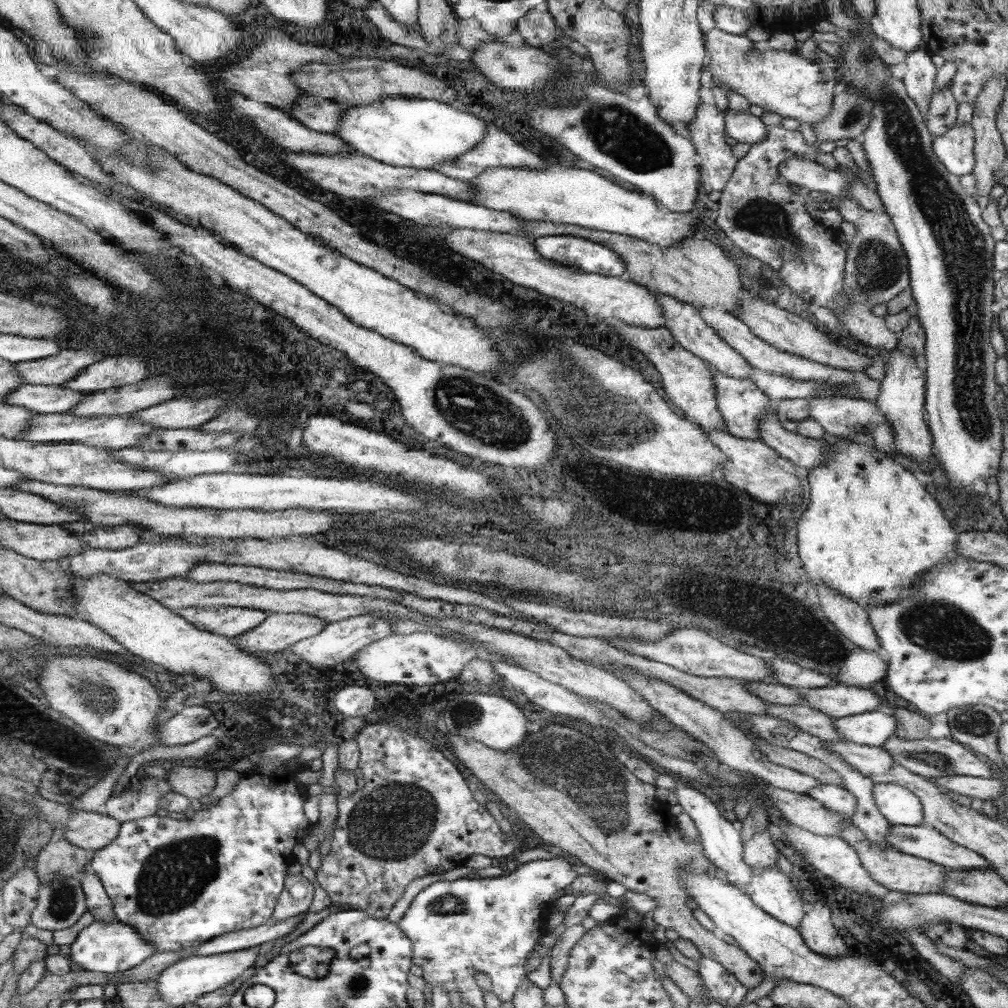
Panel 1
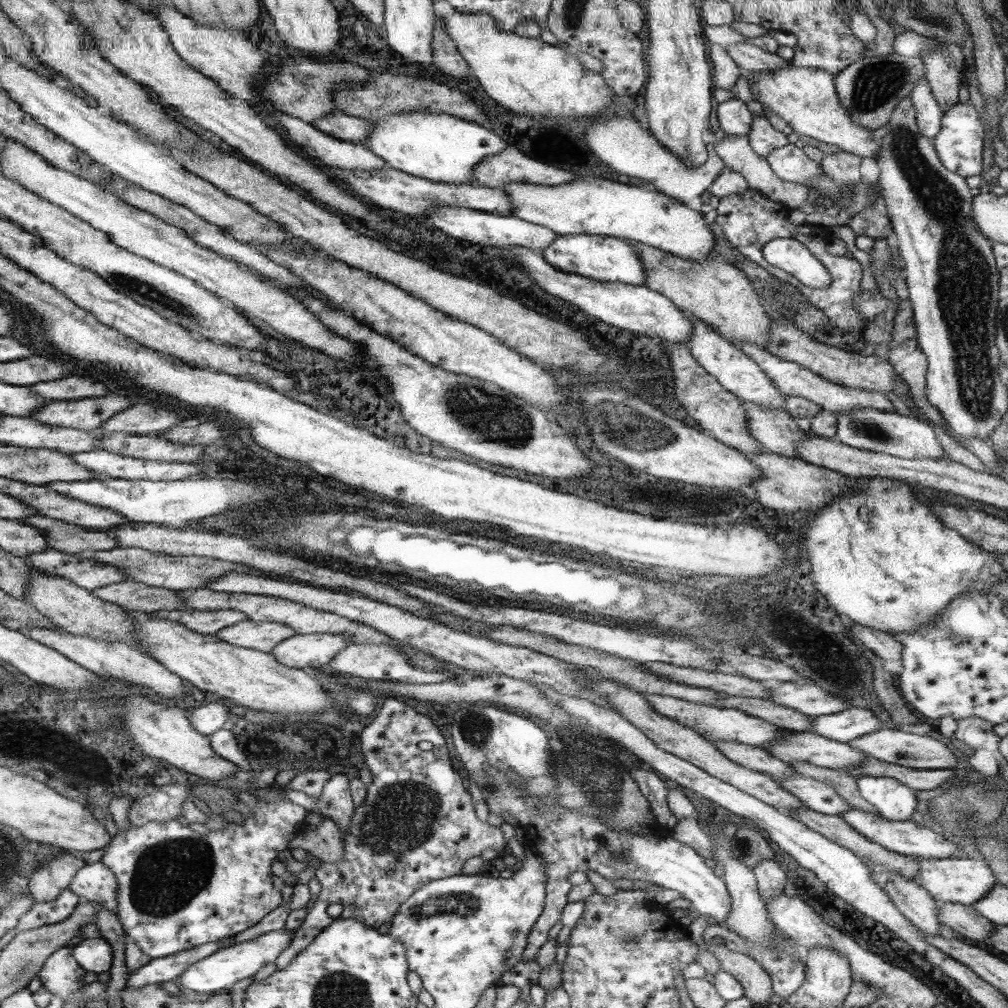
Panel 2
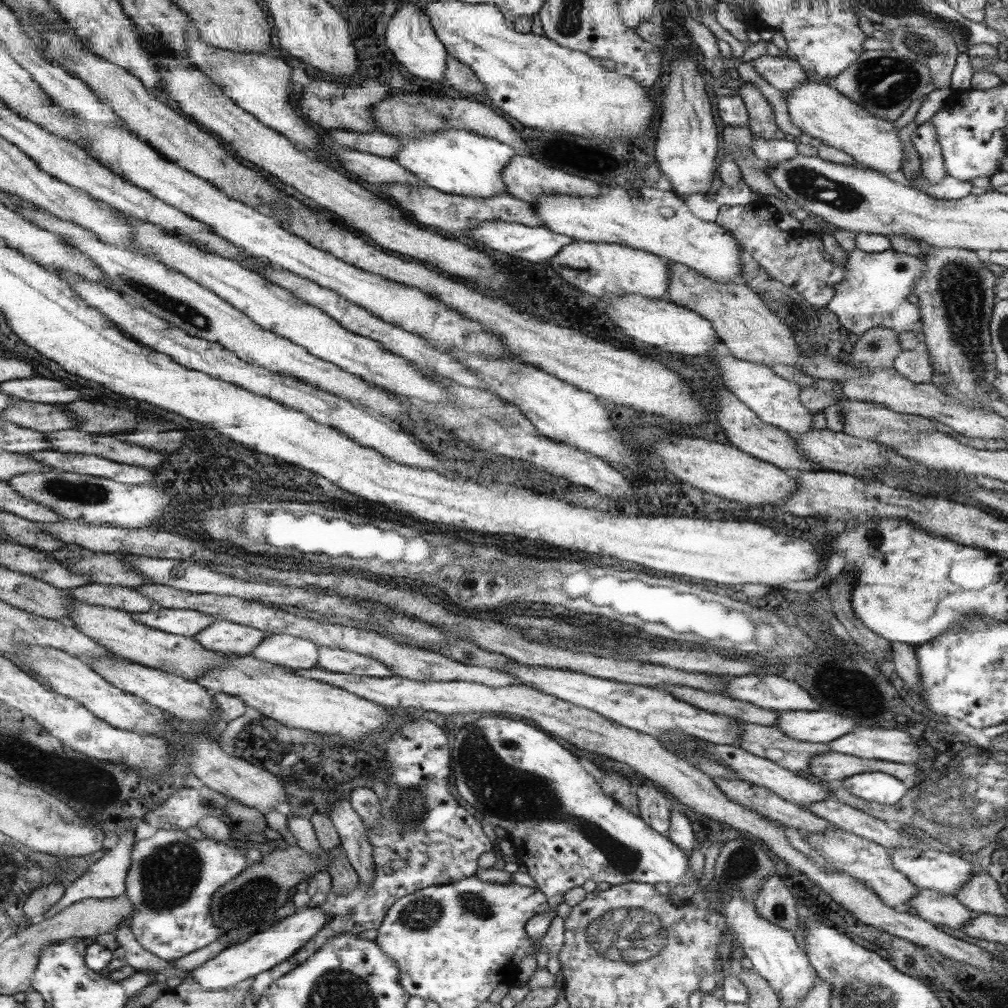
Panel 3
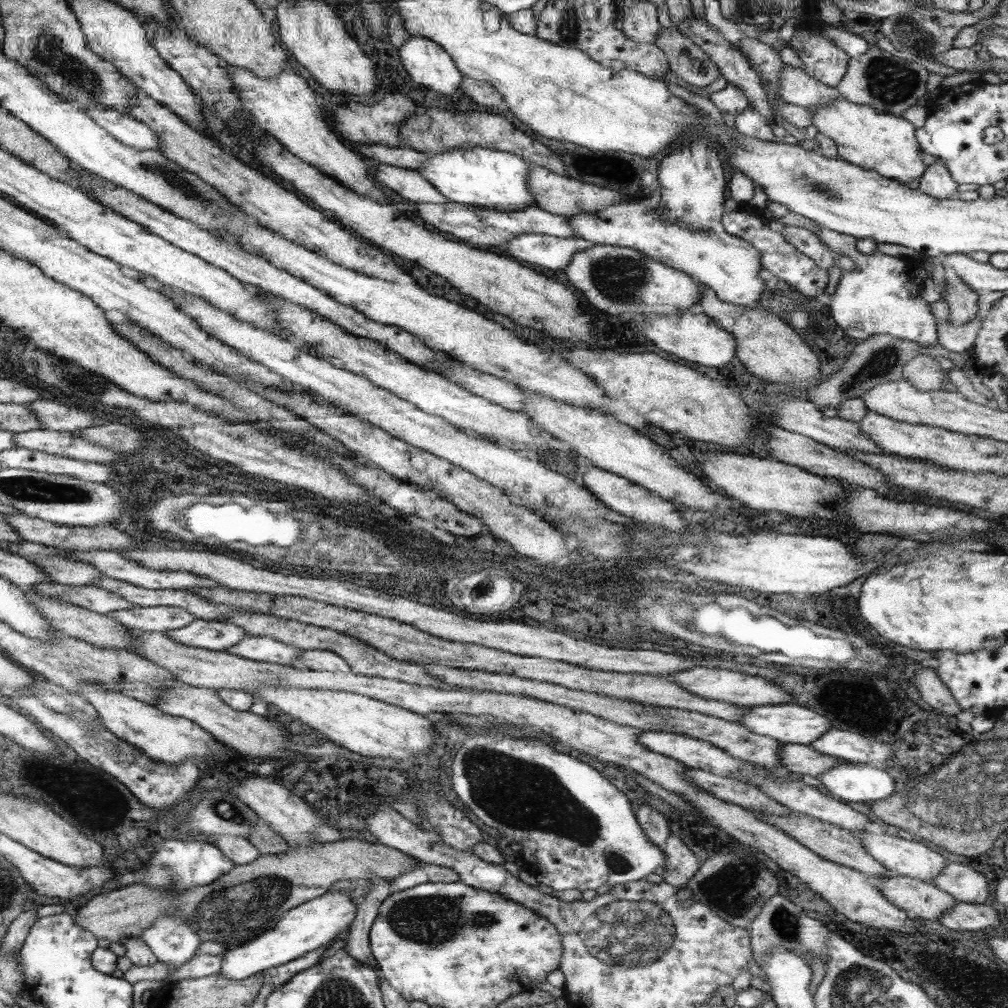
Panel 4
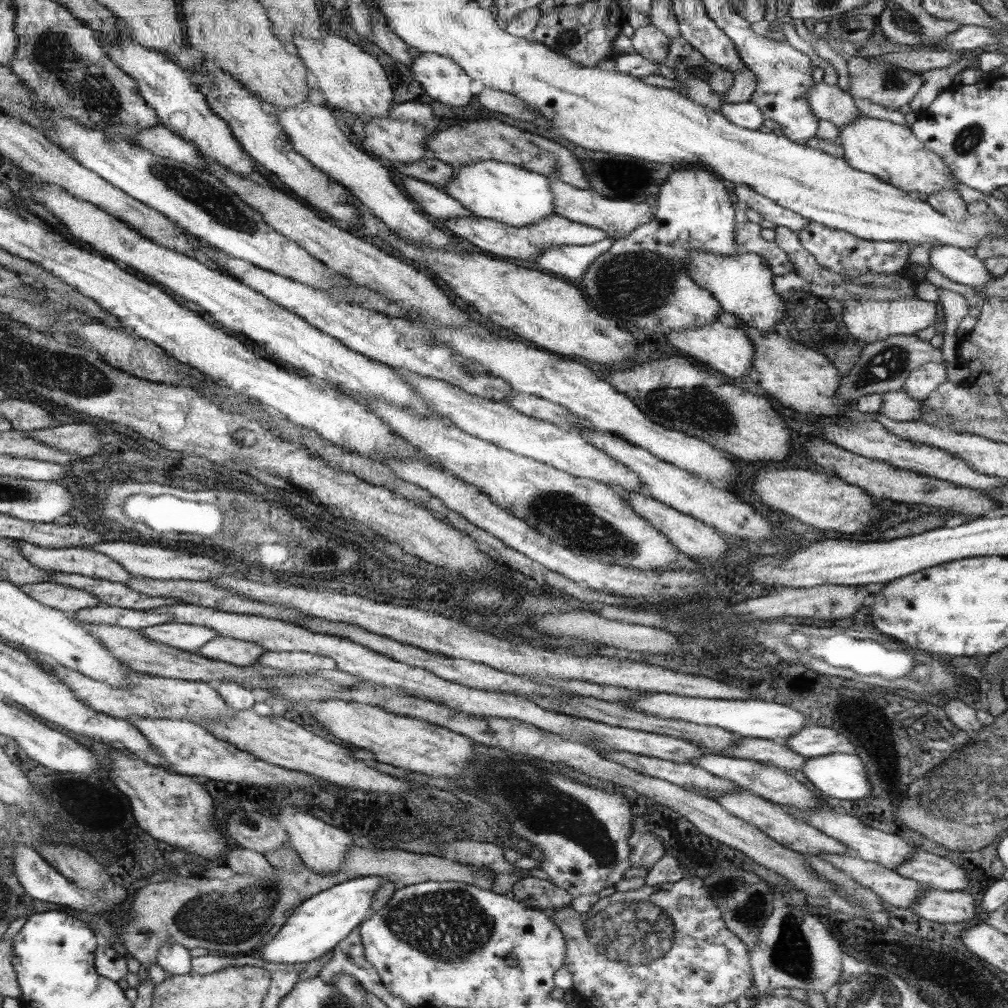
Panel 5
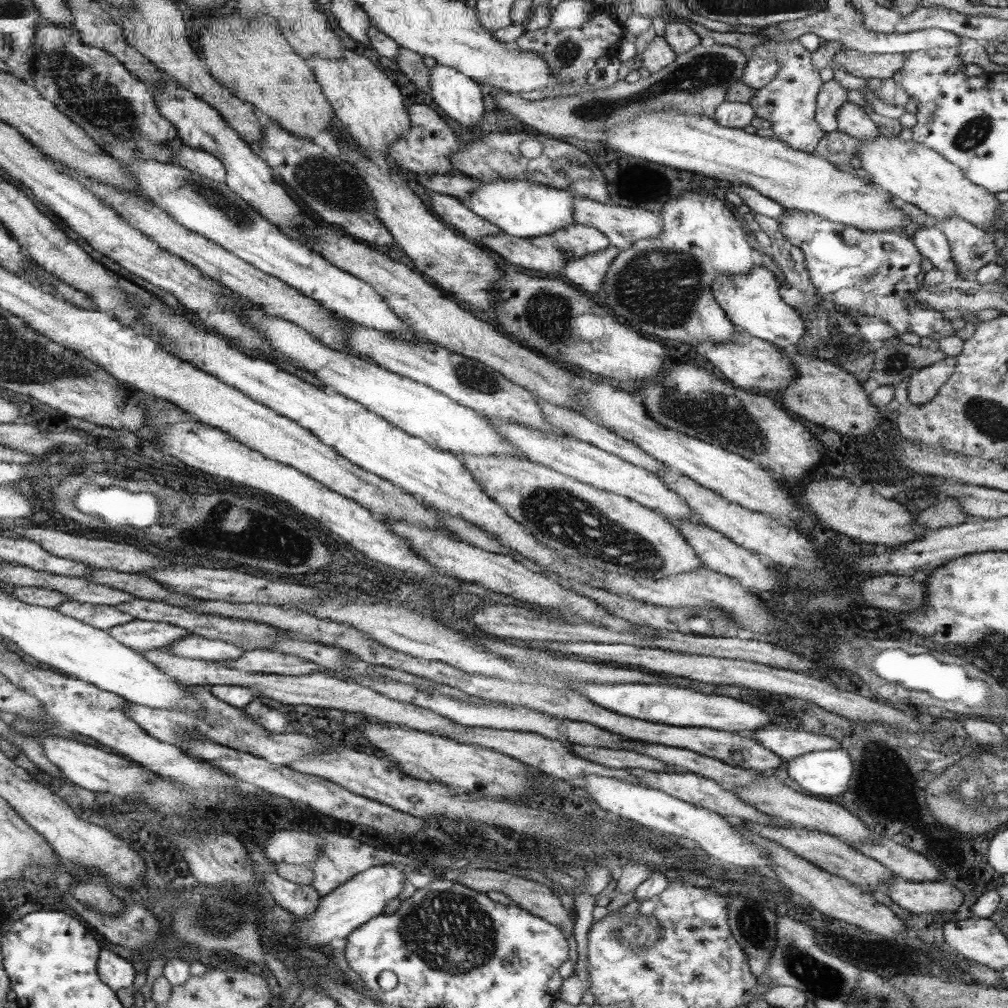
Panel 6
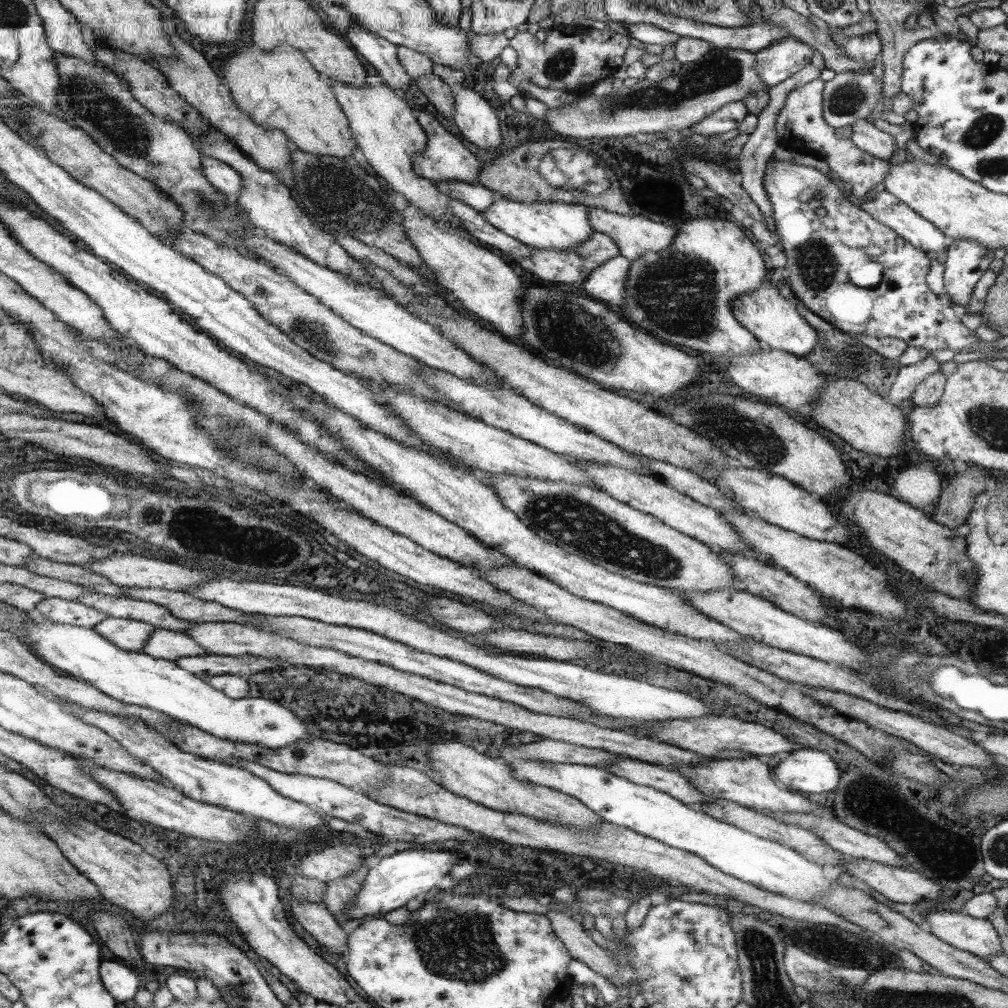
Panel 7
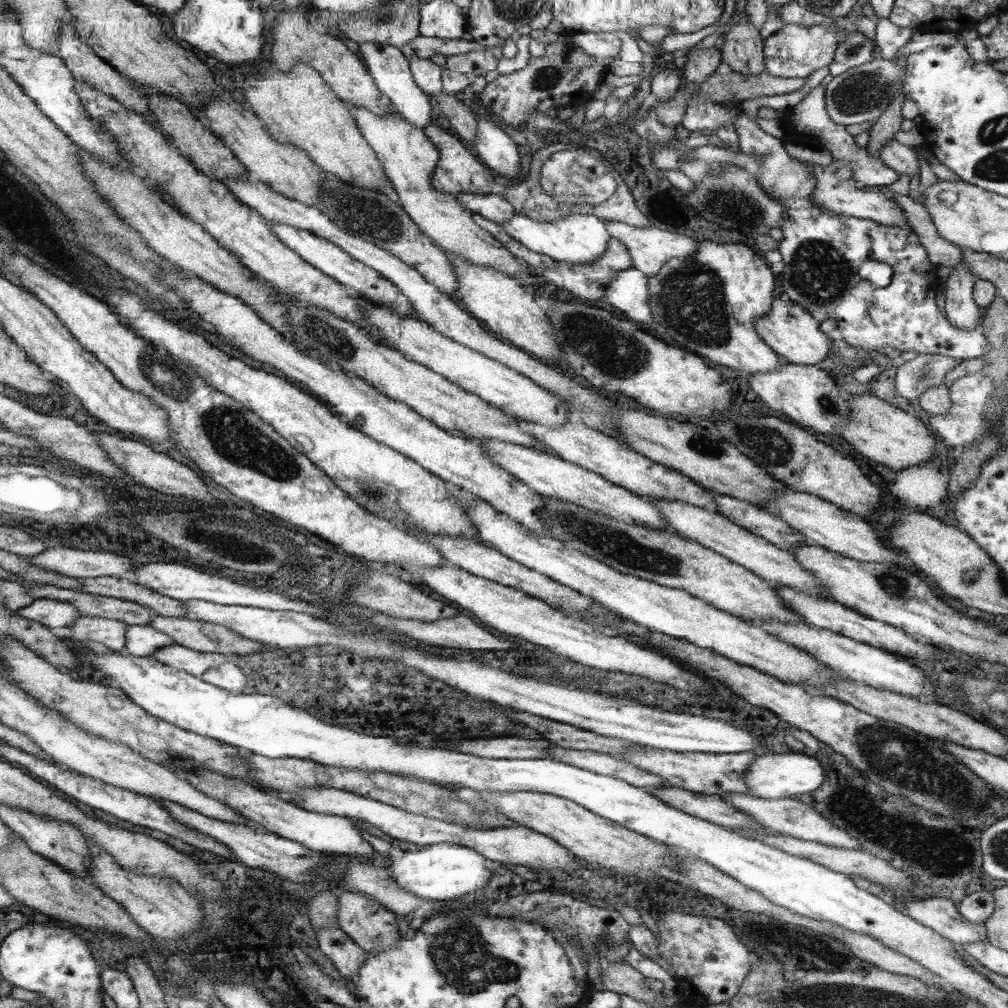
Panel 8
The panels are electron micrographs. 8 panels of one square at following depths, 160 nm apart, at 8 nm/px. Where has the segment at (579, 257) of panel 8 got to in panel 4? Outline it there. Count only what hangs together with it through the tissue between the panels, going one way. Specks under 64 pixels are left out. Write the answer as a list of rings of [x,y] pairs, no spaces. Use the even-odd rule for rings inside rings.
[[[475,147],[429,156],[419,173],[449,201],[510,213],[524,211],[529,204],[536,203],[529,187],[529,165],[524,157],[514,153]]]

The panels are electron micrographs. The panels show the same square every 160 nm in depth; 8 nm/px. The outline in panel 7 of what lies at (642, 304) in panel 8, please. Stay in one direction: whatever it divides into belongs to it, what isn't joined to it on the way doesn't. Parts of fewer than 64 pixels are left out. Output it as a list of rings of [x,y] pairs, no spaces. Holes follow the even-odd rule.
[[[621,254],[595,268],[583,284],[586,294],[606,304],[624,306],[631,261]]]

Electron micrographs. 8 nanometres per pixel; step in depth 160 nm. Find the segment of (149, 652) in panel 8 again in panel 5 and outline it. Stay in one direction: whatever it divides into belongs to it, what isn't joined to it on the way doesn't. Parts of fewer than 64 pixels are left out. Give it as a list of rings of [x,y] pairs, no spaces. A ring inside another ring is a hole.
[[[220,636],[217,639],[210,640],[197,653],[212,660],[219,660],[241,667],[250,667],[256,664],[257,660],[266,651],[265,648],[252,642]]]

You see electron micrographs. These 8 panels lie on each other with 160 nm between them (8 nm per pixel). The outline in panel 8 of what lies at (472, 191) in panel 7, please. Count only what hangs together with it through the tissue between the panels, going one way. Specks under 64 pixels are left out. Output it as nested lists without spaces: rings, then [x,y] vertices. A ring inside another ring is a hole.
[[[464,192],[456,197],[470,213],[478,214],[499,225],[517,214],[508,199],[498,193],[472,194]]]

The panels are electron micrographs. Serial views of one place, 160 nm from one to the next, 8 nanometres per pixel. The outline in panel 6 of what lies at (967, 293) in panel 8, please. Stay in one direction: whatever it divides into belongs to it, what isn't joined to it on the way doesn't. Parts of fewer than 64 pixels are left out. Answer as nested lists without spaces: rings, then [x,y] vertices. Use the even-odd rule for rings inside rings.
[[[952,215],[934,224],[949,240],[951,257],[956,263],[959,278],[974,277],[982,265],[996,261],[999,256],[1000,250],[996,249],[993,234],[976,228],[960,217]]]

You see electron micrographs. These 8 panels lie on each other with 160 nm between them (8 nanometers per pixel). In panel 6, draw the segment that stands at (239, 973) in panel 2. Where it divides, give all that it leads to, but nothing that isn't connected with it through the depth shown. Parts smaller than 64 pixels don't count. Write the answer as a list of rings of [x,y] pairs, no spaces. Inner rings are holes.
[[[385,864],[375,866],[348,879],[348,882],[341,884],[329,895],[322,896],[321,902],[314,912],[305,918],[297,919],[300,923],[296,936],[298,942],[310,944],[310,946],[323,946],[332,940],[332,938],[346,938],[352,935],[362,924],[373,919],[375,916],[382,915],[384,910],[393,902],[394,898],[400,896],[404,890],[404,871],[394,866],[394,864]]]

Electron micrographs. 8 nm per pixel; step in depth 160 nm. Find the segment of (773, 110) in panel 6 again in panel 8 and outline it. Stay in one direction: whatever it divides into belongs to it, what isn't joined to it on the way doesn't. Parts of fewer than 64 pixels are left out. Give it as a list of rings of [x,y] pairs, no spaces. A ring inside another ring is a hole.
[[[816,86],[804,99],[793,108],[793,114],[788,121],[782,123],[783,130],[790,132],[794,139],[807,144],[810,147],[828,151],[834,159],[846,161],[852,169],[853,179],[862,186],[887,187],[898,180],[899,174],[890,166],[886,166],[880,158],[868,155],[867,148],[858,147],[855,137],[848,134],[842,124],[832,122],[825,108],[825,88]]]

